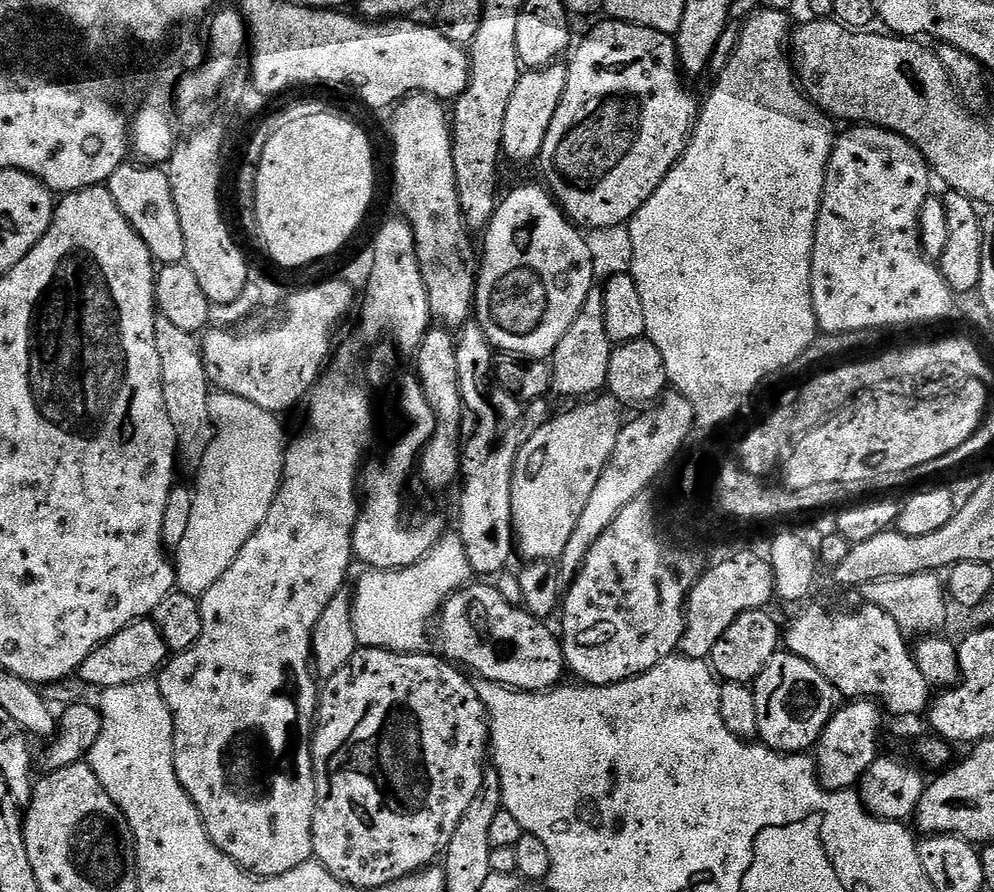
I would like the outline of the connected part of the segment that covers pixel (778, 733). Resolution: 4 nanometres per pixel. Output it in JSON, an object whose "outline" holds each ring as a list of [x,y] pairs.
{"outline":[[[787,650],[770,658],[751,689],[758,706],[759,743],[785,754],[811,753],[838,707],[836,687],[810,661]]]}

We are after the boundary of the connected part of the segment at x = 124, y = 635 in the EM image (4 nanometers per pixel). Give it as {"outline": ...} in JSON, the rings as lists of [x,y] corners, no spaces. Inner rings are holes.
{"outline":[[[145,618],[126,626],[114,638],[100,644],[86,662],[82,662],[78,676],[97,690],[114,686],[130,686],[143,680],[151,680],[163,669],[170,653],[162,634],[151,619]]]}

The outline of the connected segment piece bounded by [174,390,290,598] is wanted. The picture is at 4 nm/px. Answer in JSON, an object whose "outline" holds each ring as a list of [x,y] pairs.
{"outline":[[[223,390],[213,391],[210,395],[210,414],[212,415],[212,427],[214,429],[214,443],[206,457],[199,465],[200,481],[194,485],[193,514],[190,516],[189,529],[186,538],[182,541],[180,548],[175,549],[174,562],[177,566],[176,588],[181,592],[185,592],[187,596],[195,596],[197,598],[203,596],[206,590],[210,590],[210,586],[214,586],[214,582],[218,582],[218,578],[222,574],[226,574],[226,570],[232,567],[234,558],[238,558],[238,554],[242,550],[242,546],[246,546],[246,542],[253,536],[258,527],[258,515],[267,513],[272,503],[276,501],[276,496],[280,492],[280,484],[284,480],[284,457],[288,454],[290,447],[289,441],[284,441],[284,428],[279,424],[277,413],[267,412],[262,406],[256,406],[254,402],[248,402],[246,398],[240,398],[238,394],[230,394]]]}

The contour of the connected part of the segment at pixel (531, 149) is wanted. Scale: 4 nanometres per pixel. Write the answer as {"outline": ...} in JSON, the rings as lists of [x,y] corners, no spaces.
{"outline":[[[564,62],[549,68],[533,68],[521,75],[518,86],[514,86],[514,95],[510,97],[510,106],[506,106],[506,122],[502,125],[500,151],[505,161],[524,164],[539,157],[542,142],[546,142],[546,130],[550,130],[550,122],[554,122],[554,110],[558,110],[558,102],[562,102],[567,77],[568,65]]]}

